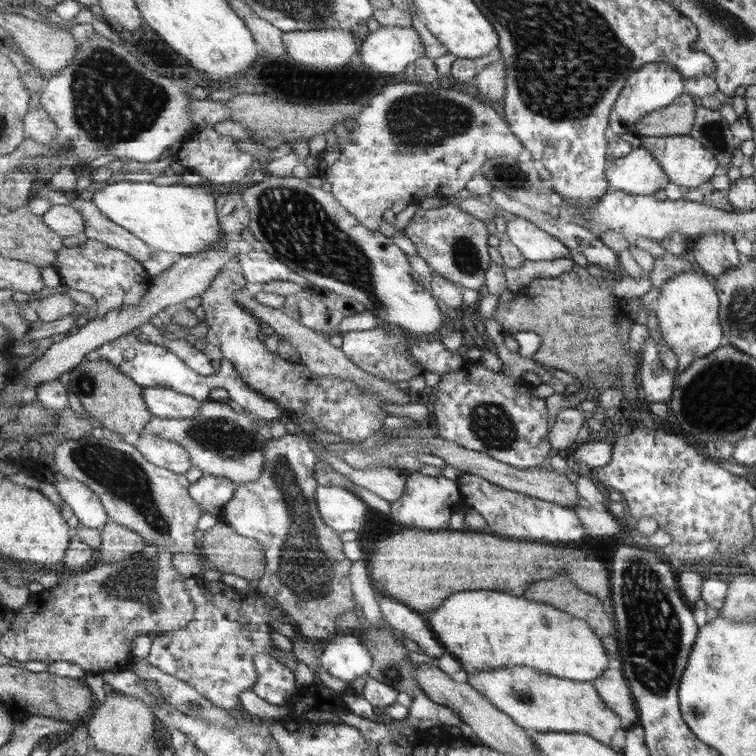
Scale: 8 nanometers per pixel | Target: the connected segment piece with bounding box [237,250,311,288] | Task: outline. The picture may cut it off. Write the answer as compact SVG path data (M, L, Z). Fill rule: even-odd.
M251 250L237 255L243 276L253 288L259 288L274 281L289 281L305 288L311 287L307 279L293 271L286 262L275 258L267 251Z

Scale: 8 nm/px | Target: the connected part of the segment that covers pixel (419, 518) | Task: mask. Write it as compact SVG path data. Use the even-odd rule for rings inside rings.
M416 471L408 476L405 494L399 500L390 503L389 515L395 522L405 524L409 528L447 530L450 526L450 518L461 506L462 490L456 480L450 480L443 475L427 476Z

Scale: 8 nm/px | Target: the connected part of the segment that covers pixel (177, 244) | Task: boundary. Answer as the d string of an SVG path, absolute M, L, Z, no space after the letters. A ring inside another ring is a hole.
M151 180L111 182L111 184L107 182L102 189L97 190L90 197L103 215L149 243L155 251L173 252L185 257L209 250L222 237L222 226L218 219L218 196L209 188L195 188L193 185L183 184L157 186Z

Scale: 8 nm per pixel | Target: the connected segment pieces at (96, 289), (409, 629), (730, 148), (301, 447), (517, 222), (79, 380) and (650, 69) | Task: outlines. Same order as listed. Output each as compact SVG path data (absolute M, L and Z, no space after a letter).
M91 239L76 247L63 247L59 250L53 268L62 278L62 284L69 289L83 290L96 296L95 311L101 317L126 306L139 306L154 280L143 263L135 260L128 252Z
M383 598L379 606L381 606L383 618L389 626L417 643L421 651L434 659L433 664L436 664L437 659L443 656L446 649L431 629L431 625L427 624L427 620L421 614L407 608L405 604L399 604L391 598Z
M702 105L698 107L698 116L694 129L691 131L693 138L698 139L707 149L715 152L715 158L721 165L731 164L733 154L740 147L741 140L733 136L731 123L719 110L710 110Z
M299 431L286 433L282 437L268 439L266 442L266 468L257 482L239 485L235 496L226 503L221 518L227 521L243 536L260 542L266 552L266 573L259 579L255 588L258 593L275 600L286 611L285 622L298 627L299 636L308 641L327 646L330 640L347 634L345 628L337 626L337 620L355 610L358 602L354 597L350 570L353 561L343 554L343 540L340 532L327 526L322 519L316 490L320 483L317 477L317 456L310 439Z
M516 216L507 222L506 236L533 261L555 261L572 258L570 248L555 235L526 218Z
M86 360L71 370L69 375L71 377L67 383L68 389L80 399L80 404L90 414L92 419L101 422L102 428L112 431L115 435L119 436L127 434L128 432L142 434L143 428L147 426L147 423L152 421L154 415L150 412L145 402L144 386L129 378L113 363L105 360Z
M652 62L634 72L627 79L623 92L615 103L614 110L620 121L628 128L642 120L646 114L674 104L685 93L686 79L677 69L666 62Z

